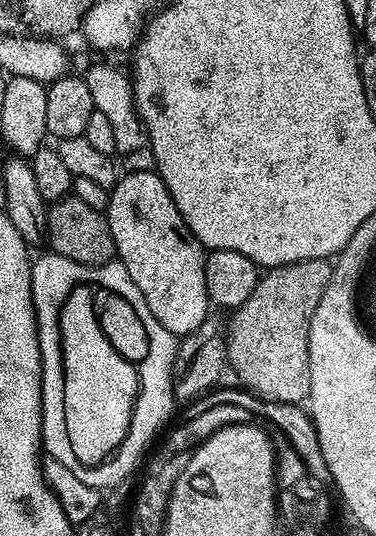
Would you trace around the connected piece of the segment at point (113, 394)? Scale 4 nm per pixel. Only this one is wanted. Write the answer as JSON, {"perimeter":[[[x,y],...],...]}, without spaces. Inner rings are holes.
{"perimeter":[[[94,277],[74,279],[68,291],[62,315],[56,313],[66,439],[82,469],[100,471],[118,461],[128,441],[142,395],[142,367],[148,353],[140,359],[130,359],[112,343],[104,327],[106,289]]]}

